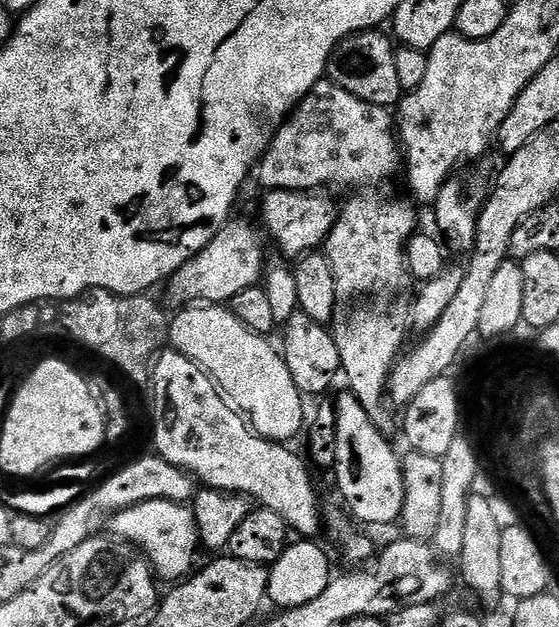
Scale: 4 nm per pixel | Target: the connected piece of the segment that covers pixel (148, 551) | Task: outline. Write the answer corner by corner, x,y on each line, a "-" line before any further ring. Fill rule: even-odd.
148,500
117,512
108,521
107,528
113,531
110,533
116,539
132,544
134,548
140,550
162,581
180,582
194,571
193,563
197,560
199,537
192,507
176,504
170,500

